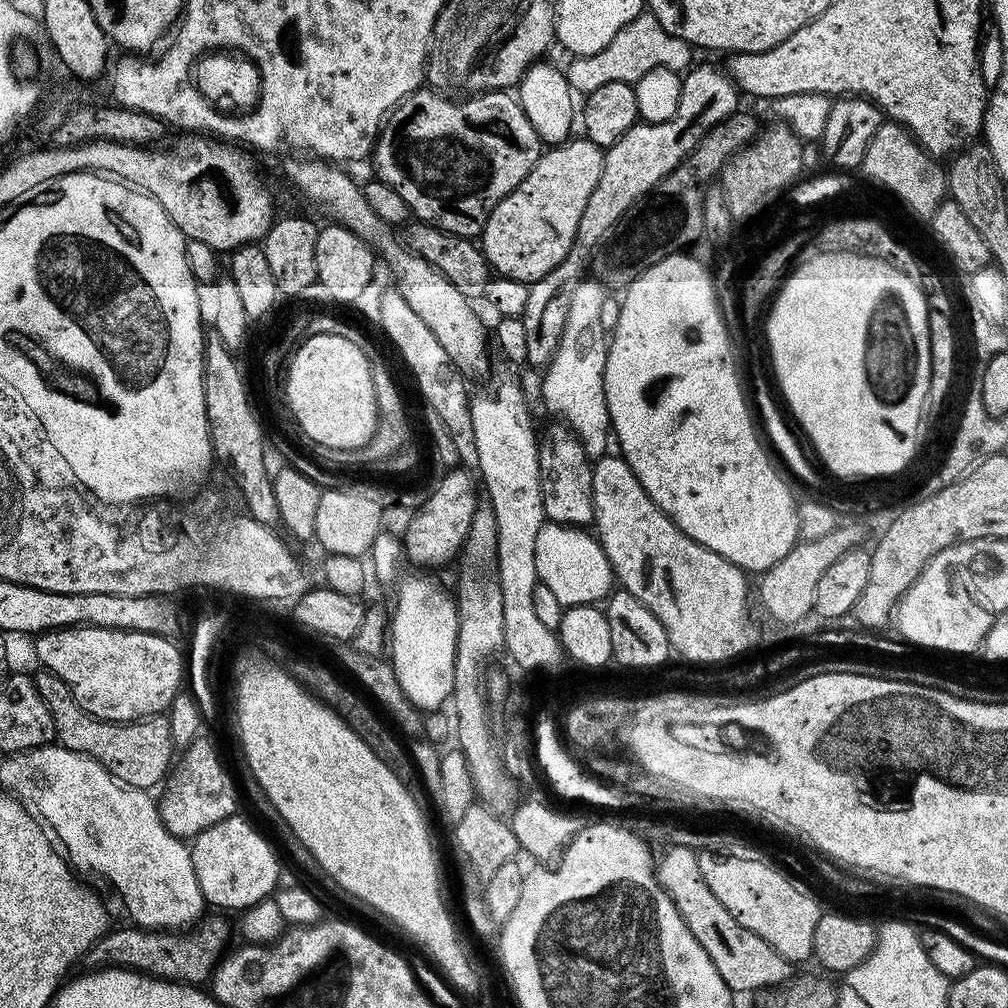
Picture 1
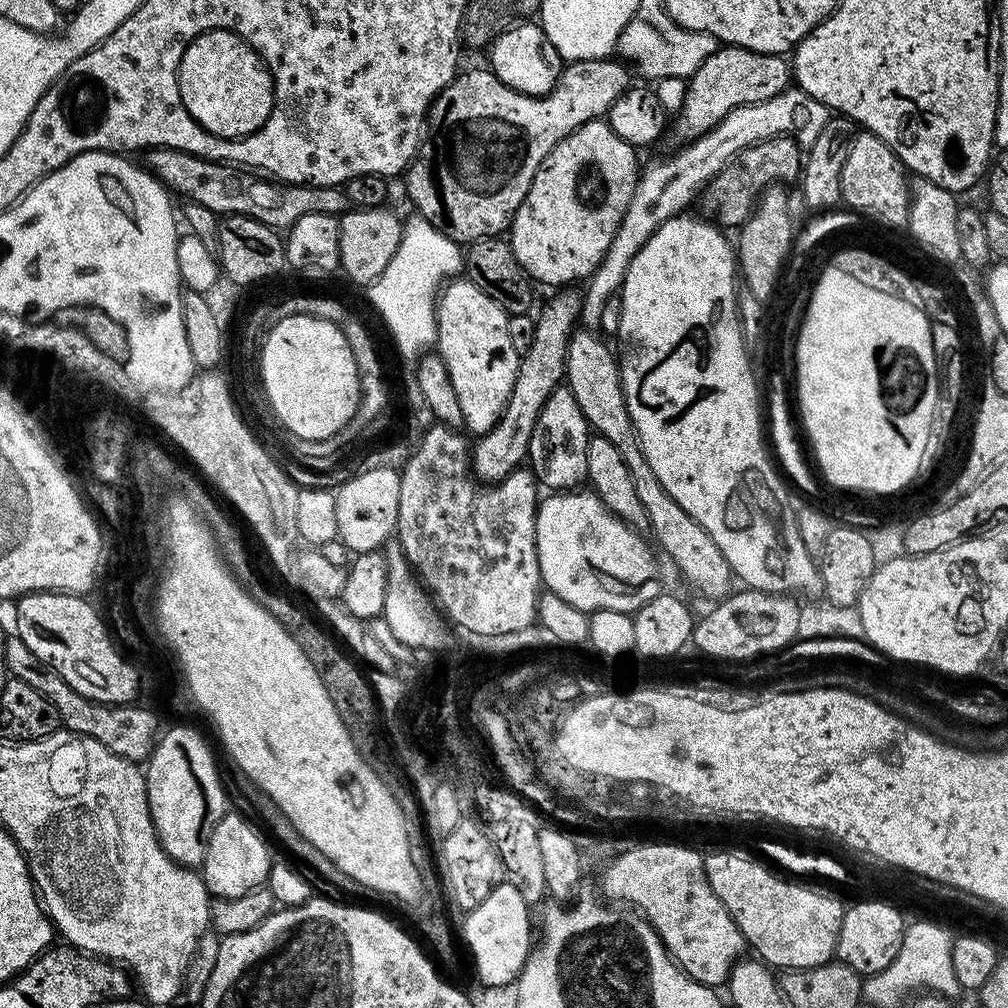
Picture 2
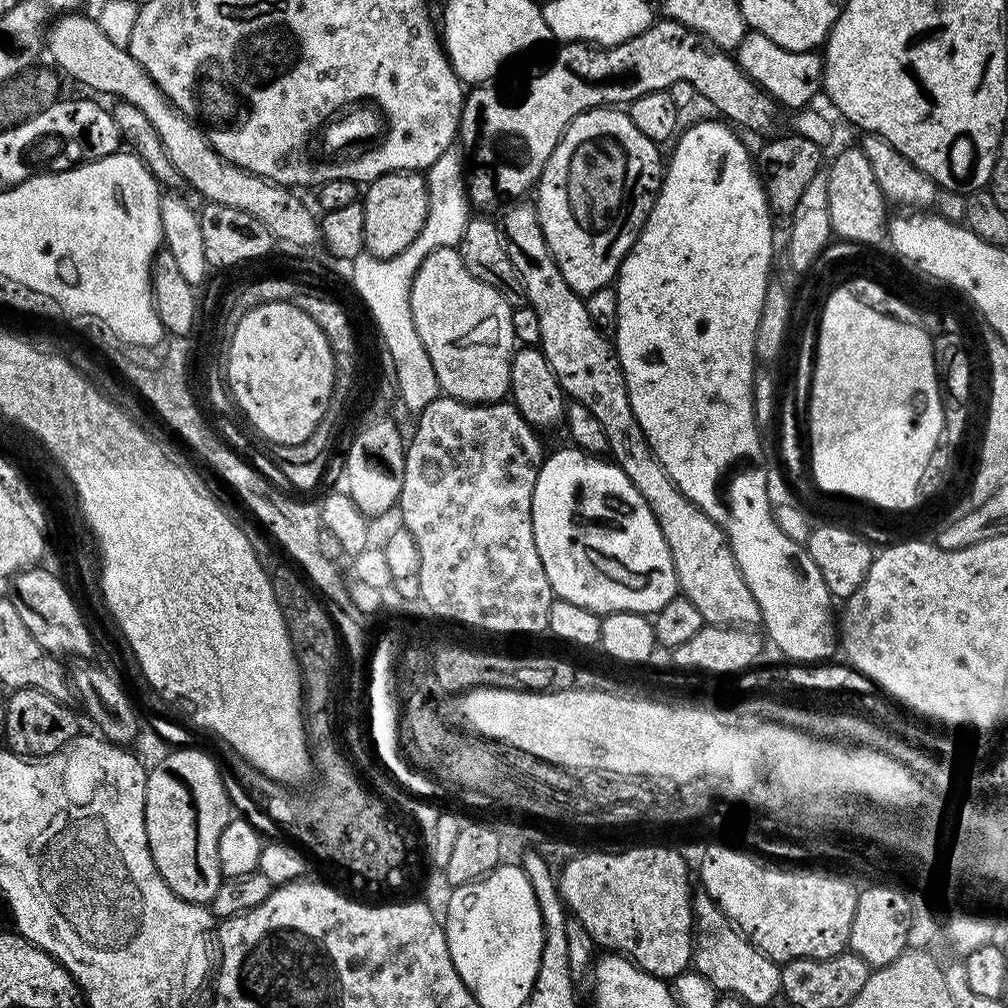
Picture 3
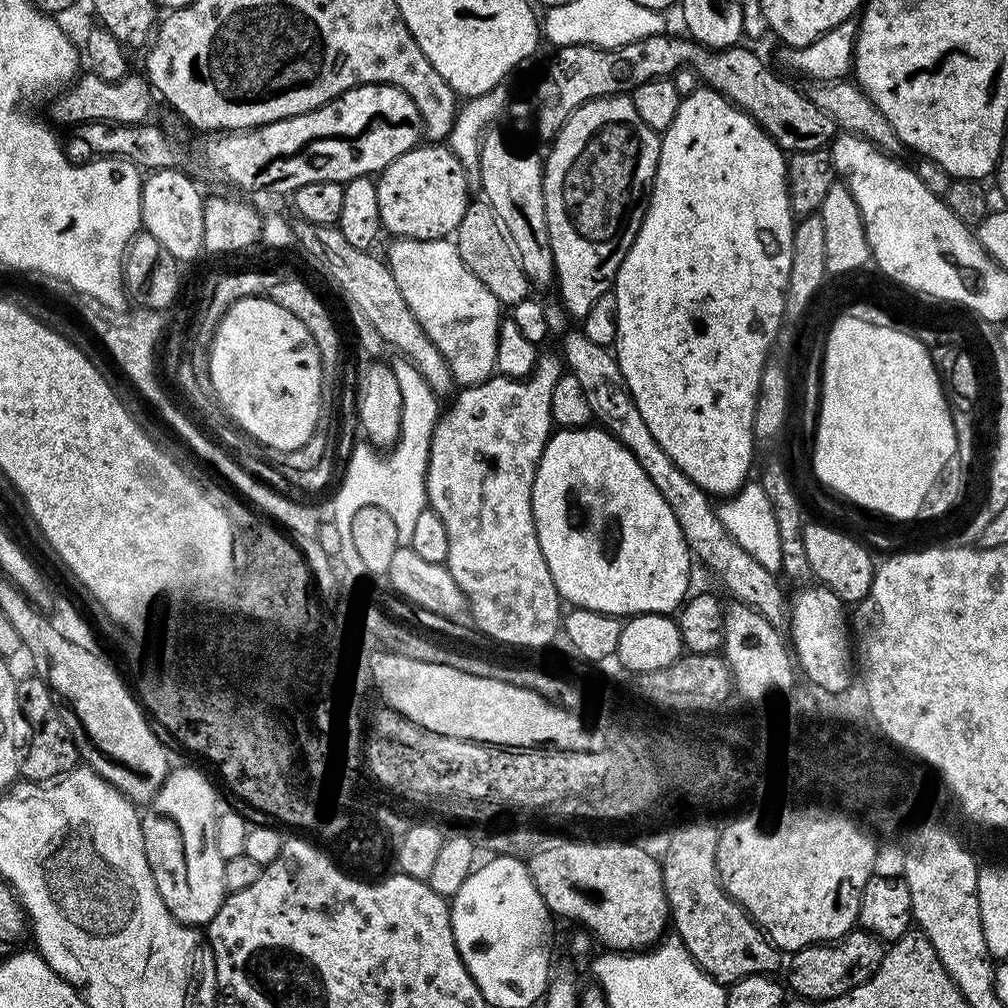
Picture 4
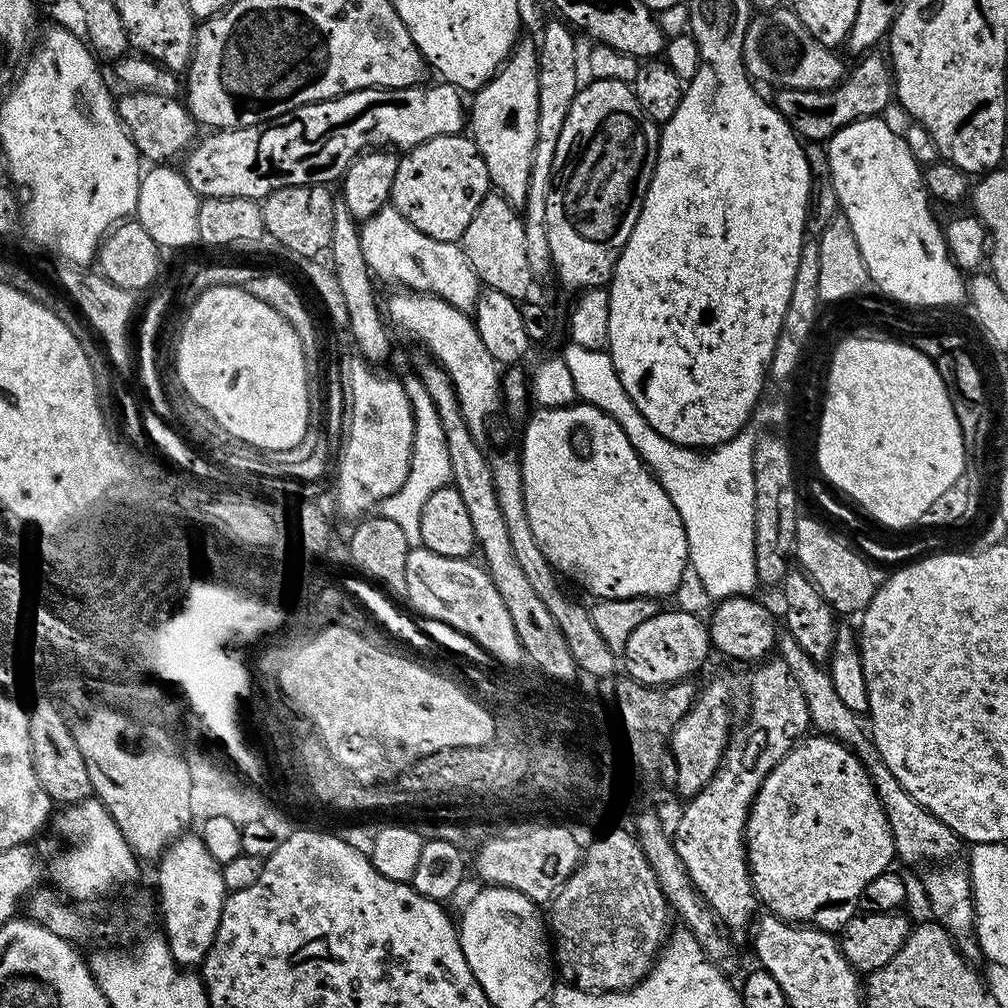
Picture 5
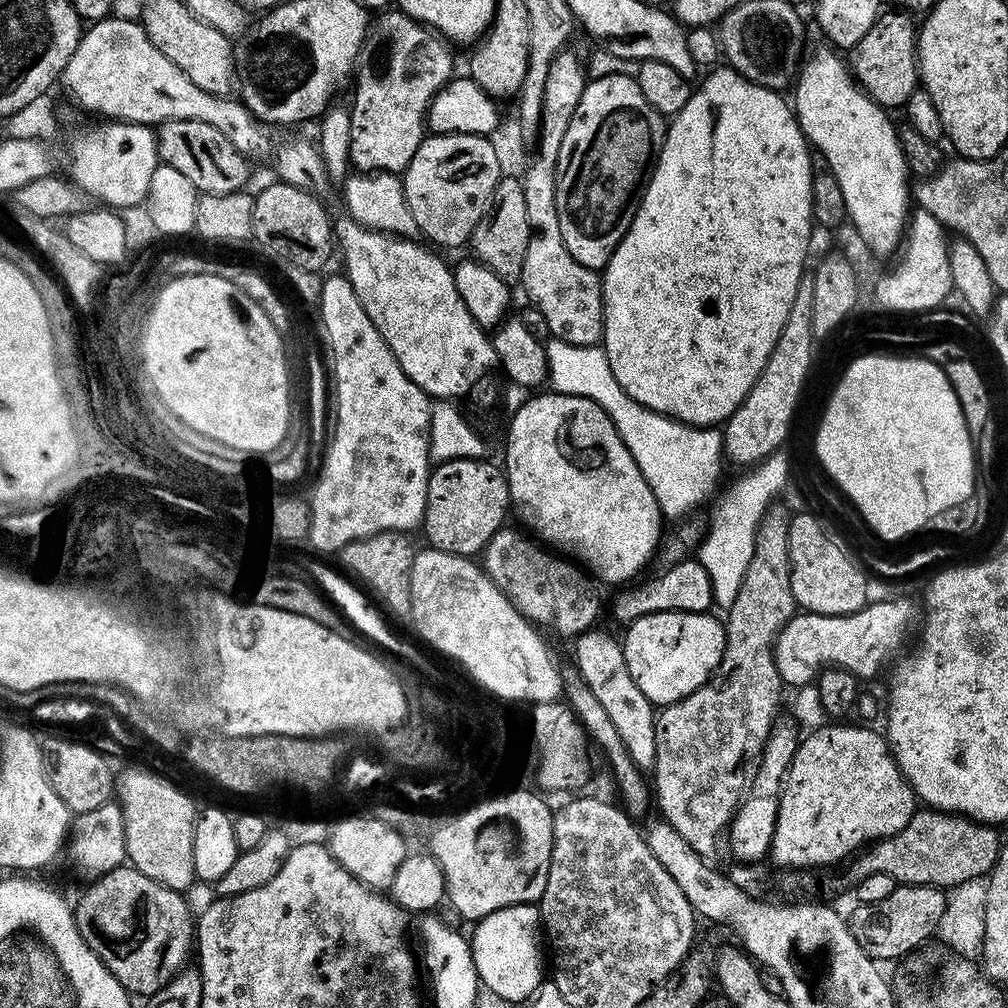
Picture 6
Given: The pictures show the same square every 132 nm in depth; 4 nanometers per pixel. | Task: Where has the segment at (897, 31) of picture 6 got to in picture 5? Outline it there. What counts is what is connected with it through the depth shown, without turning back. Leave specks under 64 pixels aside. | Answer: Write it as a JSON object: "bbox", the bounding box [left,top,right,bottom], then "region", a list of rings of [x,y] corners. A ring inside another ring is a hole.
{"bbox":[774,54,894,142],"region":[[[864,54],[859,57],[860,65],[856,69],[849,71],[845,75],[844,81],[829,92],[808,92],[805,88],[782,88],[774,96],[774,103],[777,110],[786,118],[786,122],[797,136],[808,142],[827,142],[832,139],[832,135],[842,126],[846,126],[855,120],[870,120],[884,114],[888,108],[888,103],[894,100],[894,81],[892,79],[892,69],[889,61],[883,55]]]}

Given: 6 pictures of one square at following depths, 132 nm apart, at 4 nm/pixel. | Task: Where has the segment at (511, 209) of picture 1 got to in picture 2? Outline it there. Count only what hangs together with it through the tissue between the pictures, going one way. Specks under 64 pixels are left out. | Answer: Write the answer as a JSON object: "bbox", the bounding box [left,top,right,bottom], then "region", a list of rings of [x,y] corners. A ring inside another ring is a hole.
{"bbox":[510,119,638,286],"region":[[[603,119],[586,122],[554,146],[552,153],[546,157],[542,166],[534,174],[534,182],[526,198],[512,215],[510,225],[510,233],[512,232],[510,247],[514,258],[520,263],[521,270],[533,281],[541,280],[544,284],[556,284],[552,286],[568,286],[573,282],[580,282],[576,280],[590,277],[596,271],[616,231],[620,228],[632,195],[635,194],[638,181],[636,152],[637,149],[622,138],[618,138],[618,134],[614,134],[612,127]],[[584,166],[590,166],[590,184],[588,184],[590,188],[586,190],[592,194],[590,212],[574,198],[576,184],[582,176],[580,170]]]}

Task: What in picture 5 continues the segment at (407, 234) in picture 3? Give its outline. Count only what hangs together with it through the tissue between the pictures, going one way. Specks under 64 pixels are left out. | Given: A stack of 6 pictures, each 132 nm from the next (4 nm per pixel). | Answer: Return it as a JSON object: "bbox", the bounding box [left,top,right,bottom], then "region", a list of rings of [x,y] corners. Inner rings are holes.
{"bbox":[390,134,490,244],"region":[[[457,134],[455,136],[439,136],[438,138],[430,138],[429,141],[422,142],[416,148],[407,149],[399,157],[396,165],[396,173],[394,174],[394,182],[392,183],[392,194],[390,197],[391,207],[398,210],[398,214],[402,214],[402,218],[406,218],[406,222],[410,222],[410,226],[422,230],[422,234],[430,234],[430,238],[438,238],[442,242],[450,242],[451,244],[459,242],[462,234],[466,230],[466,226],[470,226],[470,218],[474,218],[474,210],[478,210],[478,206],[482,202],[482,198],[490,190],[488,183],[488,171],[486,170],[486,162],[482,162],[482,154],[476,148],[476,144],[467,135]]]}

